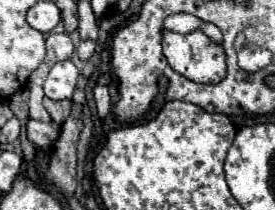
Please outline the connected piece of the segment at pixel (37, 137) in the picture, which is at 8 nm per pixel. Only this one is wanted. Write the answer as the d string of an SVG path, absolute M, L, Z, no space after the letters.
M28 120L28 140L38 146L38 148L52 148L54 142L60 136L60 126L54 122L38 122L38 120Z

